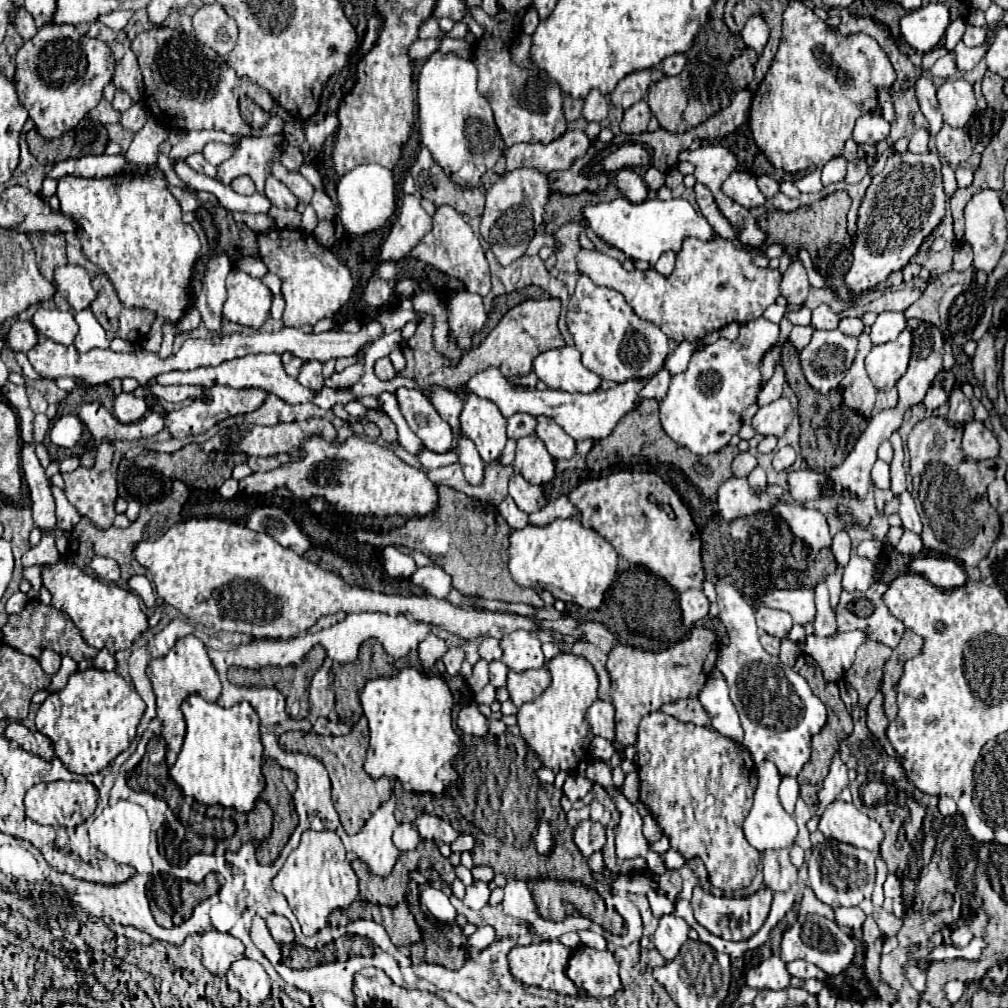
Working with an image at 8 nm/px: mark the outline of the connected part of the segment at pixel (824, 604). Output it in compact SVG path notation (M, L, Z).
M818 583L814 587L816 591L816 621L814 621L814 629L816 629L816 635L818 637L830 637L830 635L836 635L836 615L834 611L830 609L830 603L828 603L828 587L826 583Z

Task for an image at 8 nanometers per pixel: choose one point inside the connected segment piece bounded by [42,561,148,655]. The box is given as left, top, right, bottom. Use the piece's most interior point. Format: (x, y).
(109, 617)

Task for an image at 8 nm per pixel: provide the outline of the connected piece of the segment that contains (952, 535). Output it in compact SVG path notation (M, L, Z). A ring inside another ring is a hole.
M926 417L918 421L908 435L910 475L914 483L914 499L922 517L922 543L944 557L976 567L992 543L1000 535L1000 515L988 503L986 487L994 481L994 459L976 461L960 449L962 427L952 425L944 417ZM938 521L938 523L936 523Z

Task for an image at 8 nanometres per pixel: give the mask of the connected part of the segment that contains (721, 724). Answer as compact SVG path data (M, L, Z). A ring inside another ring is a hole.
M706 681L704 689L700 691L698 699L702 701L704 709L710 715L712 725L718 729L718 733L734 739L736 743L742 743L742 727L736 713L736 707L732 705L728 697L728 685L726 681Z

